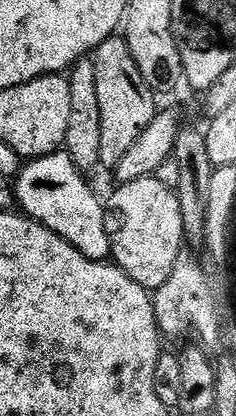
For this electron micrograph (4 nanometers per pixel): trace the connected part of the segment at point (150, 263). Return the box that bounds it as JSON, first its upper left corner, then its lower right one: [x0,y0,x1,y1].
[107,176,186,290]

